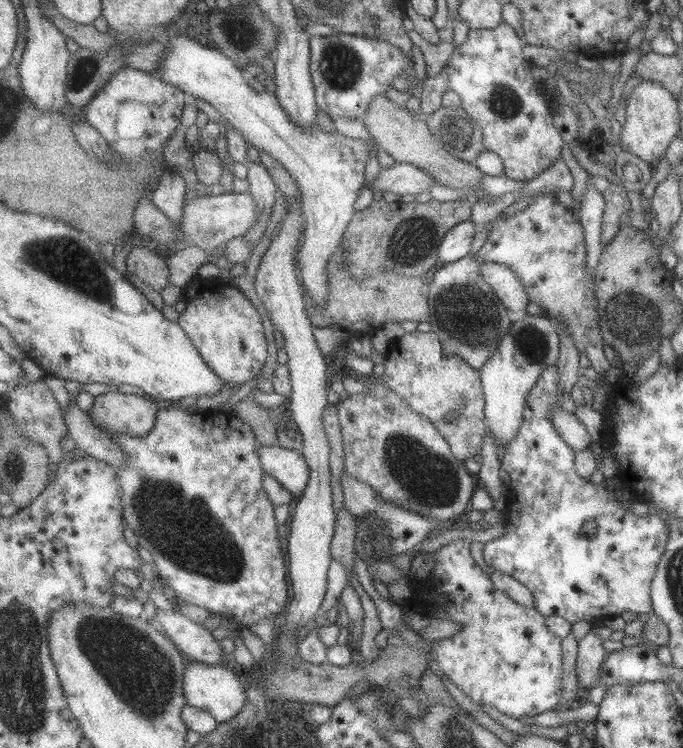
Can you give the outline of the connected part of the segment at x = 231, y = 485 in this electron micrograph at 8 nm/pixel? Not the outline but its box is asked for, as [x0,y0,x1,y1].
[110,408,294,628]

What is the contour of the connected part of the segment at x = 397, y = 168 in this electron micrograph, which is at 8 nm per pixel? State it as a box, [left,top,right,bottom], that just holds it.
[366,163,438,196]

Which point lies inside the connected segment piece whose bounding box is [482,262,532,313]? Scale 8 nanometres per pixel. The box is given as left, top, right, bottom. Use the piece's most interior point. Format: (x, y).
(508, 285)

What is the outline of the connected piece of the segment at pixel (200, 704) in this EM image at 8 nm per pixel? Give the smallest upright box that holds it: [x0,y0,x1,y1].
[185,659,248,723]

